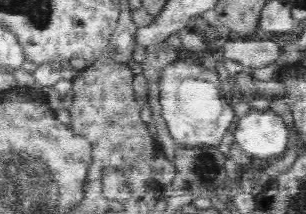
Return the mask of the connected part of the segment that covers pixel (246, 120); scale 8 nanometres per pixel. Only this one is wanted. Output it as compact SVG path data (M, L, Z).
M250 109L238 119L233 130L234 141L243 150L274 161L282 157L290 142L290 132L282 117L272 109Z

